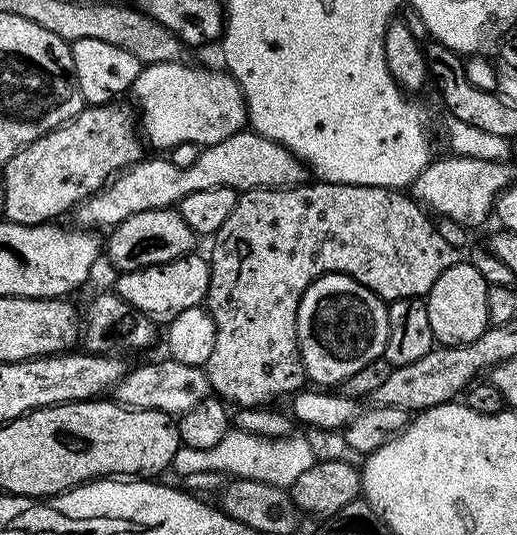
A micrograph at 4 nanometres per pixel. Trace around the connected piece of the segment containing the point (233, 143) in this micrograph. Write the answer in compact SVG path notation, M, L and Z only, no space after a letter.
M249 128L240 130L235 136L227 136L227 140L219 140L219 144L198 149L196 160L186 166L175 164L169 156L153 157L157 158L142 157L141 161L110 178L96 194L77 203L76 225L81 228L112 228L127 220L127 216L135 216L135 212L176 207L183 196L191 196L191 192L200 192L203 188L226 186L244 192L258 188L300 186L307 178L307 167L296 154Z

